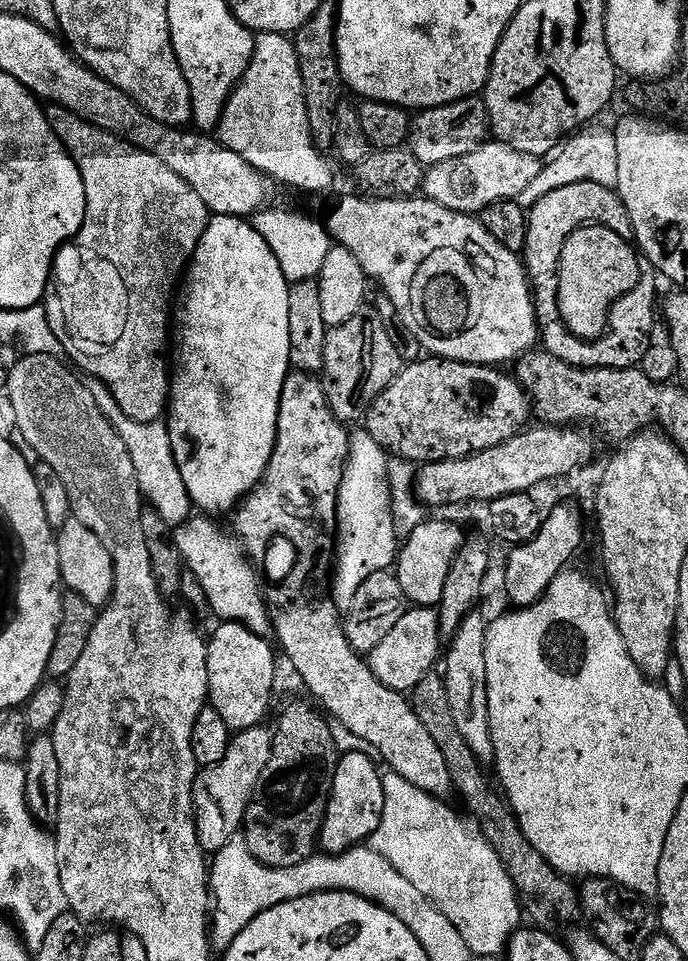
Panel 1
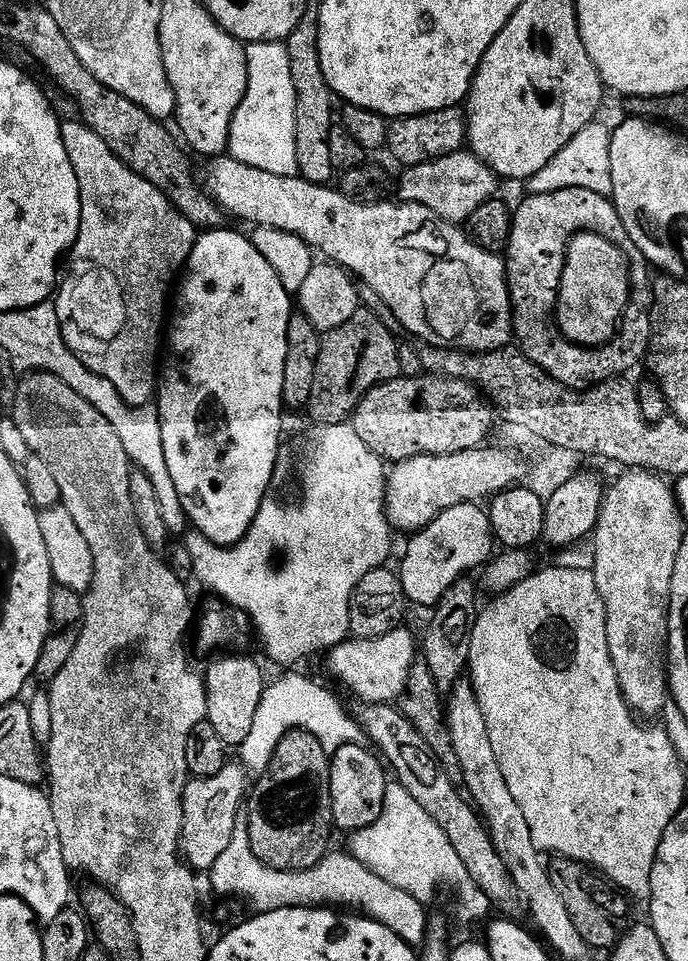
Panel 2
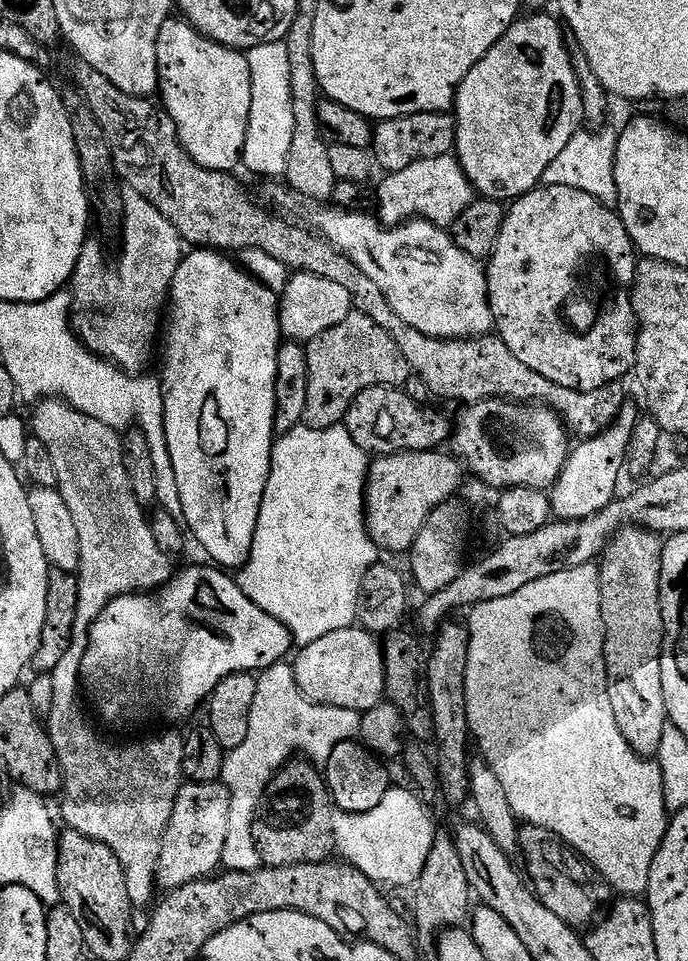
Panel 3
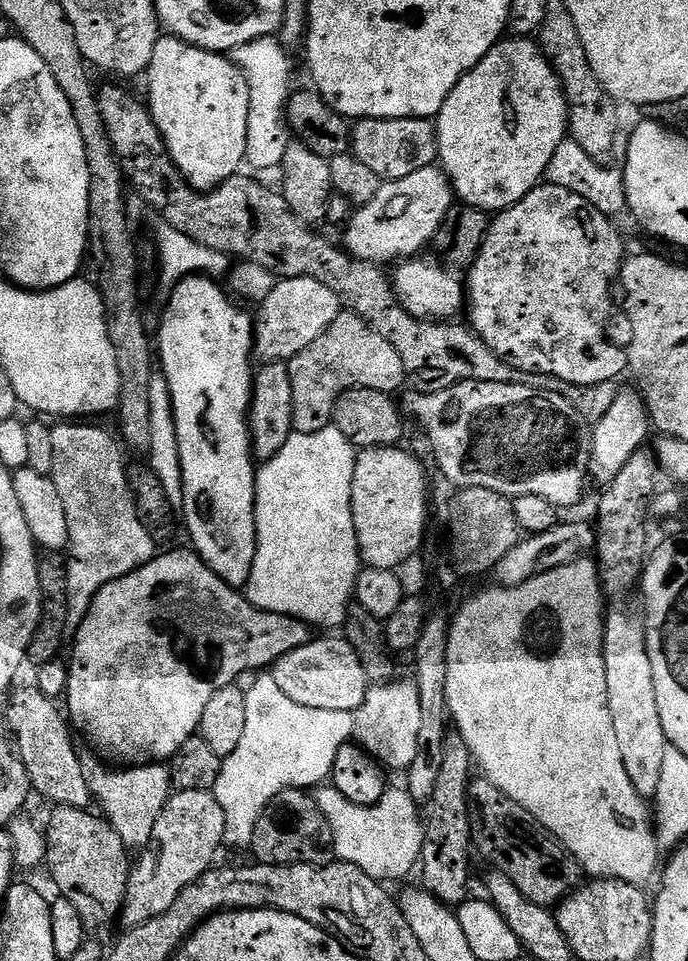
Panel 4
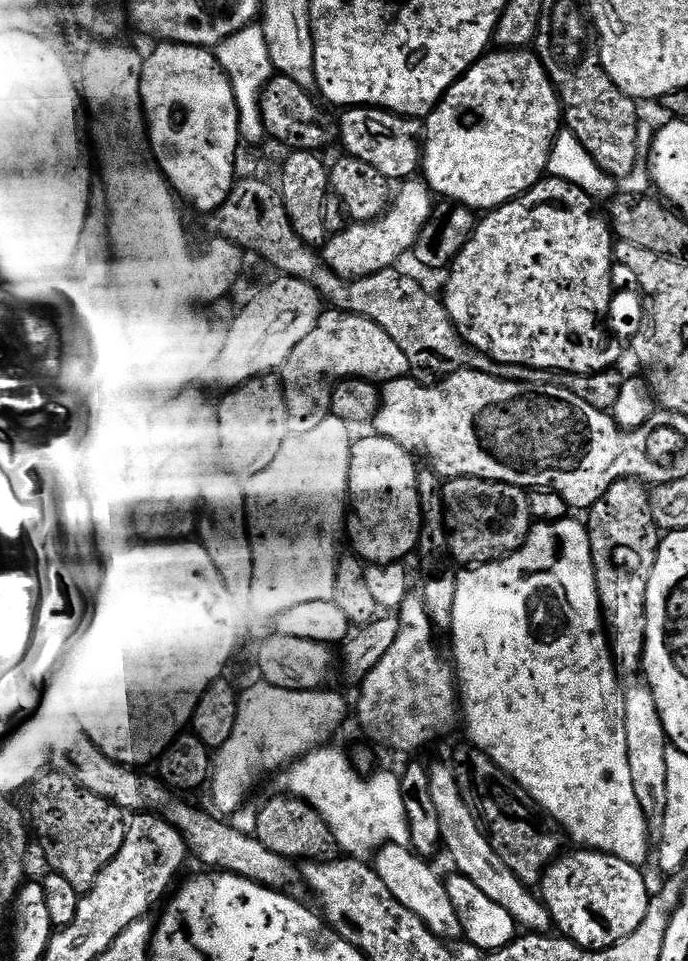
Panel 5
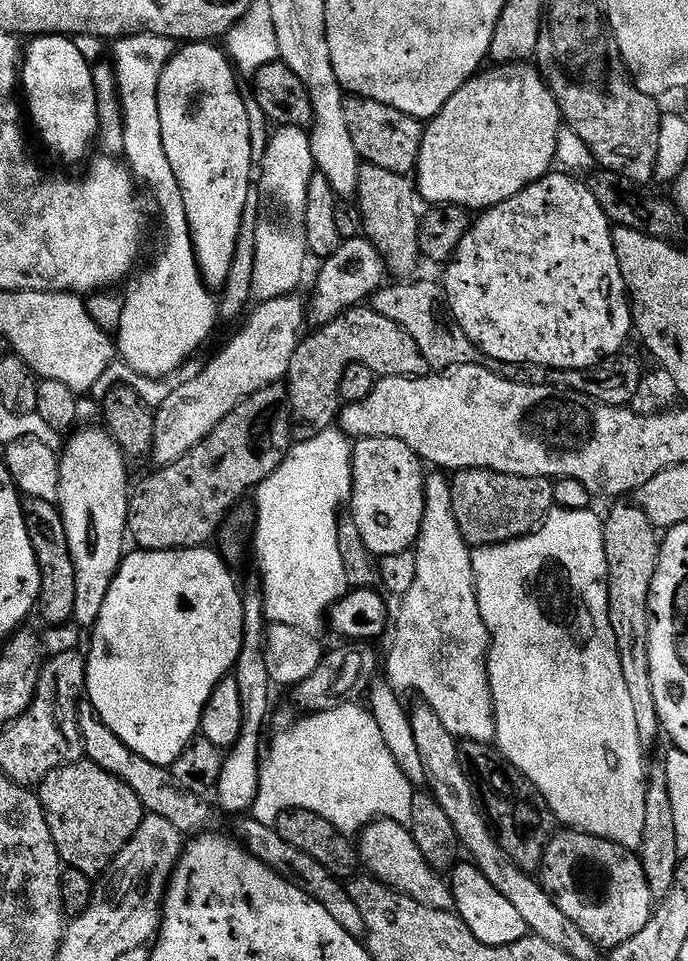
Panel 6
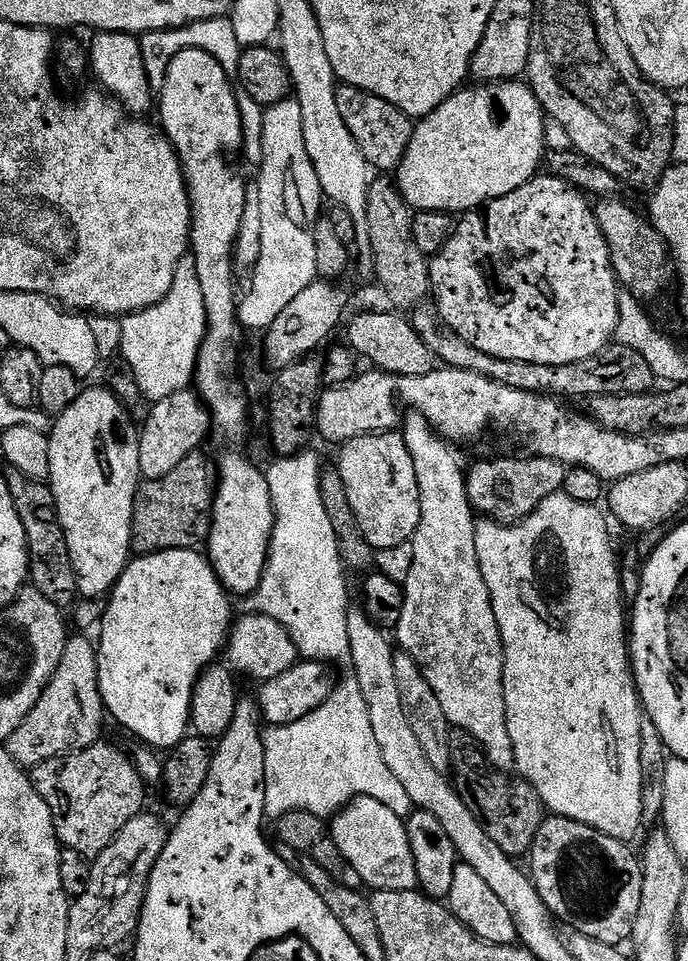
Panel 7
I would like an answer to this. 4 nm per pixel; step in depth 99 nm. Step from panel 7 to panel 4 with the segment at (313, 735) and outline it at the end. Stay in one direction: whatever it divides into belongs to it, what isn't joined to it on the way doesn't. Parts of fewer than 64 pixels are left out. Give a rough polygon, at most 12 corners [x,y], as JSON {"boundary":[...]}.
{"boundary":[[315,793],[335,855],[377,882],[420,862],[422,816],[407,793],[365,806]]}

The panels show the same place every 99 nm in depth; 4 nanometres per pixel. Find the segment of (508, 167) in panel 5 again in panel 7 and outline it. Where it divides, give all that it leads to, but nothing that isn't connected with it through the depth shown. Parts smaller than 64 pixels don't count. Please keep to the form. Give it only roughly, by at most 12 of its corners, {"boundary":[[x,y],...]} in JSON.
{"boundary":[[519,79],[465,87],[394,173],[416,212],[467,214],[546,160]]}

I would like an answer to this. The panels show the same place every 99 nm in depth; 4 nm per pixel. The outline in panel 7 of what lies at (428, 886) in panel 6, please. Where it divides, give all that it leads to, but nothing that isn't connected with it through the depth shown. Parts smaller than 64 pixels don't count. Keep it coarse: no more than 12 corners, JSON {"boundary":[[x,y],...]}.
{"boundary":[[359,796],[330,827],[377,892],[417,891],[405,817]]}

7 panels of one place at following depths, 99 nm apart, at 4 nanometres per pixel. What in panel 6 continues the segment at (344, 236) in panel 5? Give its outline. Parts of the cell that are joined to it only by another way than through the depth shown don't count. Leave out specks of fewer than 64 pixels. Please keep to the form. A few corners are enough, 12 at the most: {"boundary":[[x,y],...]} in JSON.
{"boundary":[[367,238],[323,261],[306,316],[329,324],[386,280]]}

